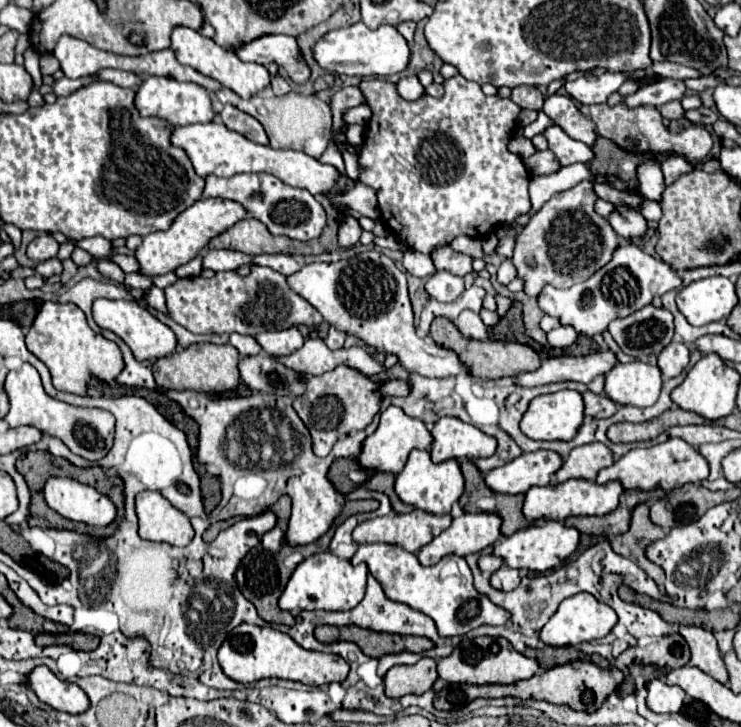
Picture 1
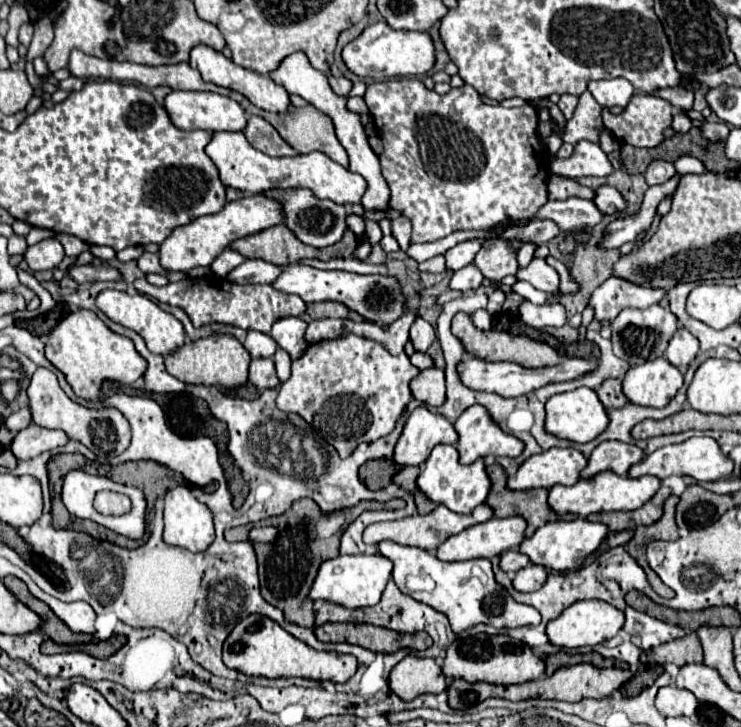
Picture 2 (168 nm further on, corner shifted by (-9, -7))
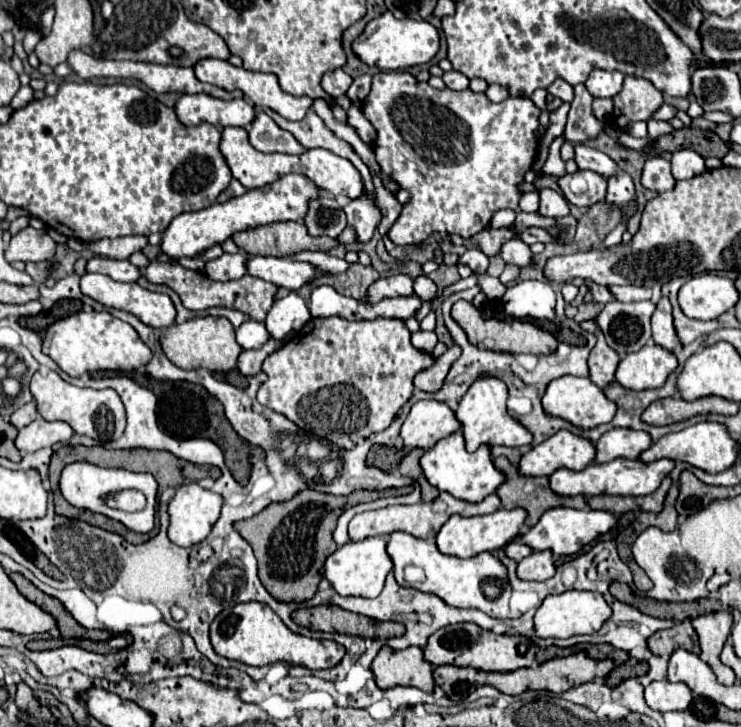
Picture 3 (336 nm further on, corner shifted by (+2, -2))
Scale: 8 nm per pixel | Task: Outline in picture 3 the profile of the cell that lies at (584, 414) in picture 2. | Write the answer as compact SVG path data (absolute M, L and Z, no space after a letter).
M562 376L552 380L542 398L542 406L548 416L564 418L566 422L570 422L580 430L590 430L590 428L596 428L598 424L610 422L616 414L614 402L610 402L590 378L578 378L578 376Z

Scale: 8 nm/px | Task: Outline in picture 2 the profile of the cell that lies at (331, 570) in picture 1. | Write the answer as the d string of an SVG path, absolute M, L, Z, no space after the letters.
M381 553L339 555L321 565L309 597L313 601L317 601L317 599L333 601L333 603L349 607L349 609L377 605L381 601L381 593L383 593L387 581L391 579L391 571L393 571L393 563L387 557L383 557Z

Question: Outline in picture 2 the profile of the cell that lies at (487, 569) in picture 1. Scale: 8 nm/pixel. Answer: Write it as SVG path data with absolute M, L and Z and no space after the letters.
M505 551L503 553L503 557L501 557L501 569L503 571L507 571L507 573L517 573L519 569L523 569L523 567L527 567L531 561L529 561L529 557L527 555L523 555L523 553L519 553L519 551Z

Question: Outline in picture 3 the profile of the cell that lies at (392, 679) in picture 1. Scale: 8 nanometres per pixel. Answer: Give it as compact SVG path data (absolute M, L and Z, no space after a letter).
M384 646L372 662L372 672L376 676L376 684L382 690L394 686L414 686L424 692L432 692L432 664L424 660L420 648L410 646L404 650L392 650Z

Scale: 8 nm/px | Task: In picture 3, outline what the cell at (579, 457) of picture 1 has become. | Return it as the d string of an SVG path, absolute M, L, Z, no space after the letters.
M614 428L600 436L596 442L596 464L610 462L616 458L624 460L636 460L640 452L644 452L652 444L650 436L646 432L634 432L628 428Z

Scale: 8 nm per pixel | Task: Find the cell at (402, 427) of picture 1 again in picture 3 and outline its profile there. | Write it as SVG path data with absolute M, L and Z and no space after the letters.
M418 400L402 424L400 438L406 452L412 448L430 450L440 438L454 434L458 428L460 422L448 404L436 400Z

